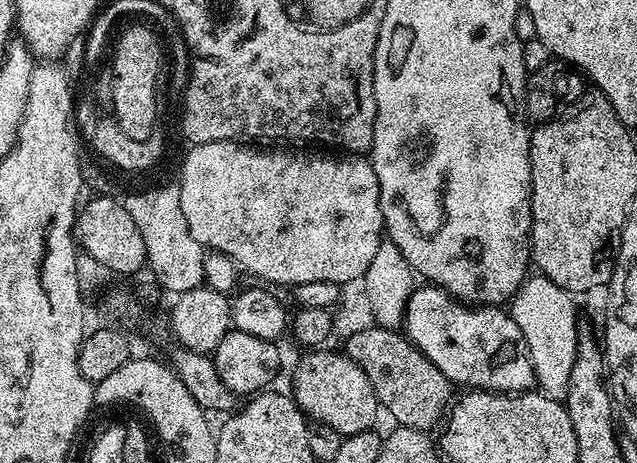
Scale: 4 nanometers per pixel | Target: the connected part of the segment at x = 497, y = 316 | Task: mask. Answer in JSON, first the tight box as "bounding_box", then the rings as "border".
{"bounding_box":[402,286,536,393],"border":[[[420,286],[413,290],[404,310],[402,331],[453,385],[461,383],[464,389],[497,393],[519,393],[536,387],[526,337],[507,310],[465,305],[440,287]]]}

